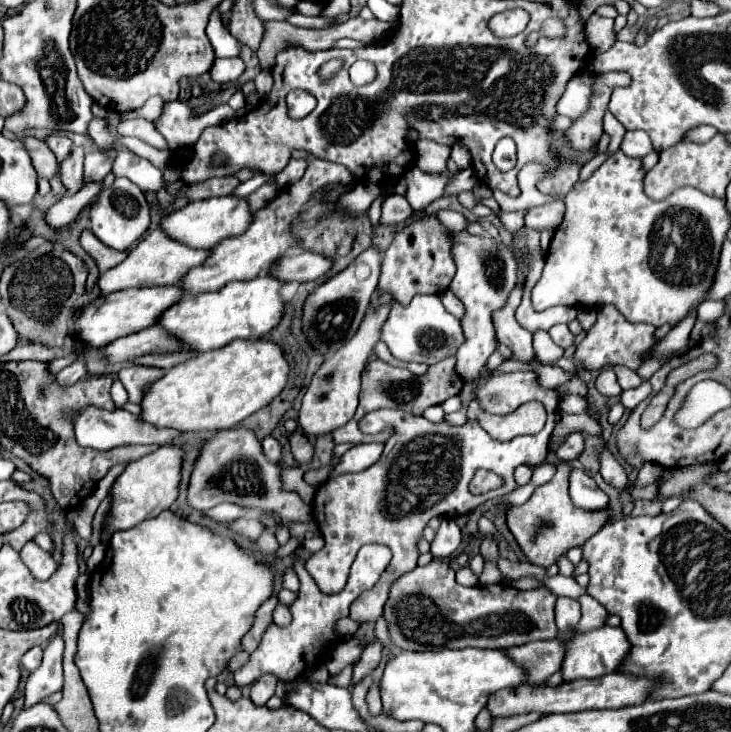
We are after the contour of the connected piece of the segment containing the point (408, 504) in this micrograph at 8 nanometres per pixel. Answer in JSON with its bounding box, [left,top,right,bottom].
[305,372,559,622]

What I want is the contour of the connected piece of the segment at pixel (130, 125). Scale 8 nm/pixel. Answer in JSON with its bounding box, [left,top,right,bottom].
[117,118,167,150]

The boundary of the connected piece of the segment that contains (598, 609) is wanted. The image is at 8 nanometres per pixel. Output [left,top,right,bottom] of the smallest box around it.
[575,594,609,632]

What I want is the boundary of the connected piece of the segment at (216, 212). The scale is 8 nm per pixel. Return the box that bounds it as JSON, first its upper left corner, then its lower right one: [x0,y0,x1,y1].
[161,196,253,248]

